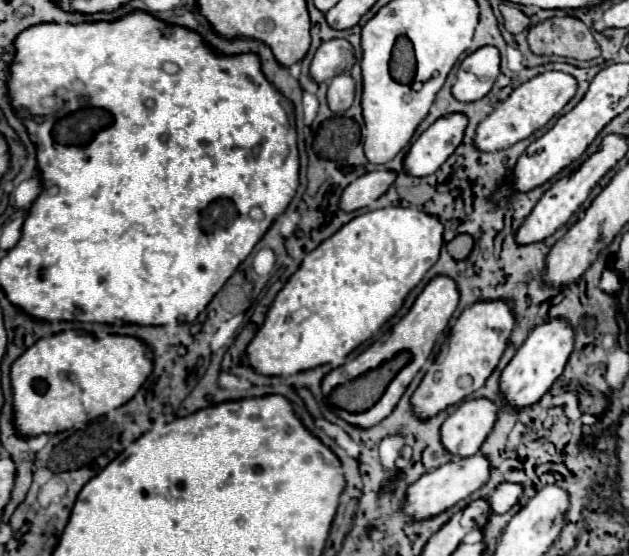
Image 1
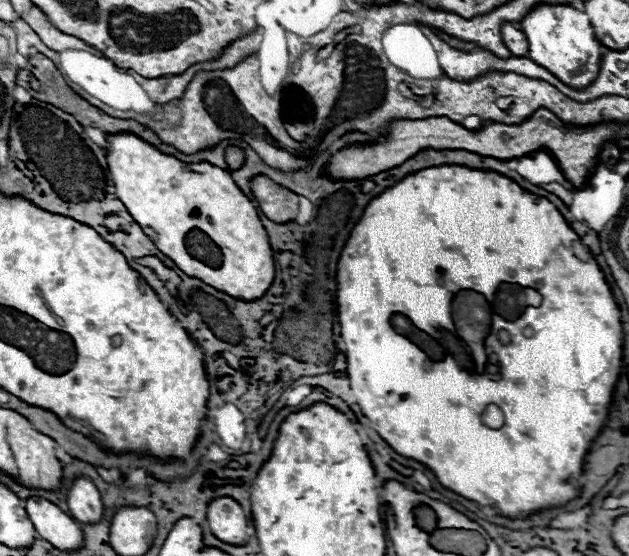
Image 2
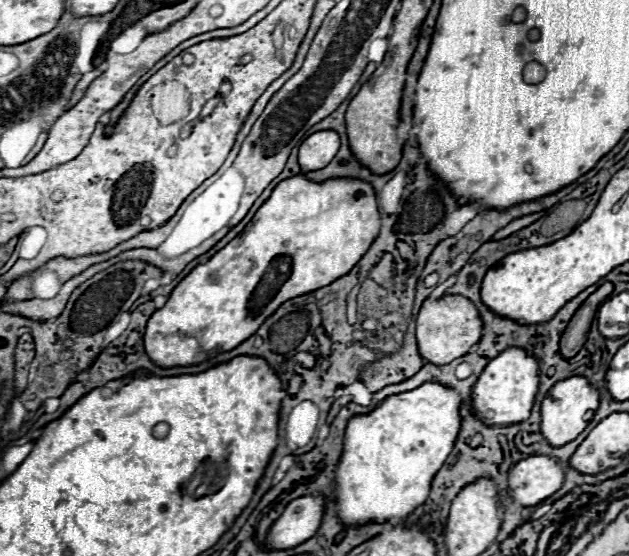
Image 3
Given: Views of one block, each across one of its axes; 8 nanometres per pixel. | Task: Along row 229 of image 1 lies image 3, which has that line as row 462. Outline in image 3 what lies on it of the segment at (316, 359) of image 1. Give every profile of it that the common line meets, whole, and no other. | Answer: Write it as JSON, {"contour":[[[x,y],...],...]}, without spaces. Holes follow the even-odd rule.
{"contour":[[[424,382],[416,390],[388,396],[370,414],[354,416],[346,426],[344,454],[336,470],[338,514],[346,526],[360,522],[402,522],[430,492],[434,474],[452,452],[462,416],[460,396],[440,384]]]}

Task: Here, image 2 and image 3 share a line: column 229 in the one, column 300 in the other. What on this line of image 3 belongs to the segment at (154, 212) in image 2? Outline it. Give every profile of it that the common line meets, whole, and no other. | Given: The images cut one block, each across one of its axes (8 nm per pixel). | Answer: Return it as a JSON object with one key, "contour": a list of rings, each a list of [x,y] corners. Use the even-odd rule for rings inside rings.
{"contour":[[[304,174],[282,180],[248,222],[248,226],[208,262],[198,264],[172,290],[168,302],[150,316],[144,332],[146,354],[158,366],[172,368],[192,366],[216,356],[218,352],[236,348],[246,338],[250,338],[282,302],[318,290],[348,274],[352,266],[368,252],[378,234],[380,212],[370,182],[358,178],[328,178],[314,182]]]}

